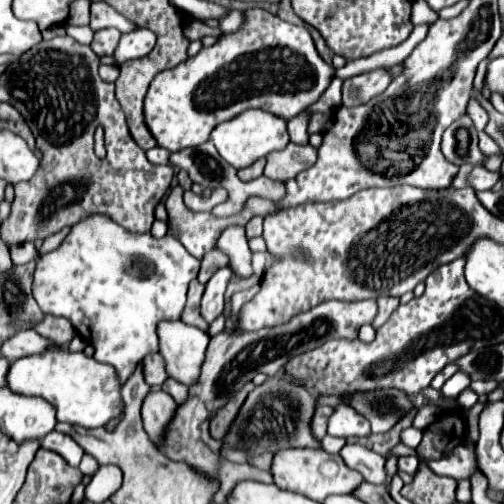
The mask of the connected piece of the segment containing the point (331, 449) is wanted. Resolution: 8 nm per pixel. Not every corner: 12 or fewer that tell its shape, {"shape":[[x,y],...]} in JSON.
{"shape":[[324,436],[322,450],[338,454],[344,448],[344,438]]}

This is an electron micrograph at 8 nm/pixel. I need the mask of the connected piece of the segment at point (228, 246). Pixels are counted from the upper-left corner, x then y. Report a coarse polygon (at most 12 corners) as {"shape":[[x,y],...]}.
{"shape":[[242,226],[226,228],[216,246],[240,278],[252,276]]}

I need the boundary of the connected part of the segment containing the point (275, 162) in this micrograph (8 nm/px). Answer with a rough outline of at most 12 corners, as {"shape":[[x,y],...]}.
{"shape":[[288,142],[266,156],[264,176],[286,182],[316,162],[316,148]]}

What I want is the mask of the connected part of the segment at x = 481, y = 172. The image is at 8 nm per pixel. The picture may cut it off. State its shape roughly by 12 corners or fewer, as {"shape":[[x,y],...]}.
{"shape":[[474,168],[468,174],[472,190],[492,190],[500,172]]}

